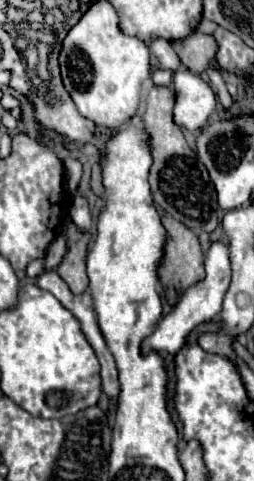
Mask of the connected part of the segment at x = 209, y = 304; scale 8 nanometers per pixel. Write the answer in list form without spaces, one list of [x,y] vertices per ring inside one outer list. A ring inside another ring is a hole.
[[[214,242],[210,246],[210,250],[206,252],[206,276],[204,280],[198,282],[198,286],[190,286],[184,296],[180,298],[180,302],[170,310],[170,314],[166,314],[154,328],[154,332],[150,336],[146,336],[142,340],[142,346],[140,346],[140,352],[142,356],[146,356],[148,352],[158,352],[158,354],[170,354],[174,356],[184,344],[186,344],[186,338],[190,334],[192,328],[196,328],[200,322],[208,322],[212,320],[214,316],[220,314],[220,308],[222,308],[222,298],[228,290],[228,284],[230,284],[230,258],[228,258],[228,248],[220,242]]]

